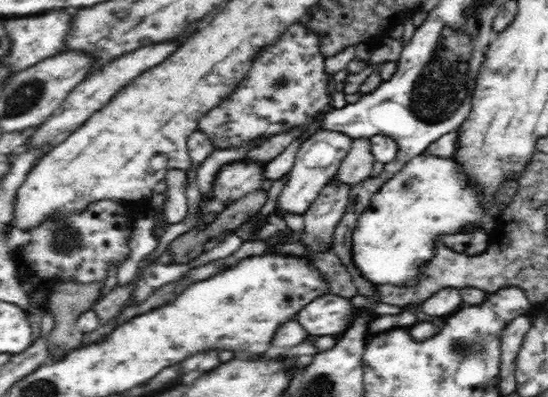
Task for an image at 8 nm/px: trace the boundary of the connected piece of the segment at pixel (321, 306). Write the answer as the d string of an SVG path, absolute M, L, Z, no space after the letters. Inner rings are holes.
M330 292L320 294L312 301L308 302L302 311L298 313L298 321L300 325L306 329L306 333L310 336L321 335L336 335L336 333L342 333L349 327L346 327L350 321L354 321L358 310L351 304L350 299L343 298Z

